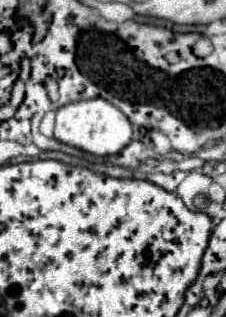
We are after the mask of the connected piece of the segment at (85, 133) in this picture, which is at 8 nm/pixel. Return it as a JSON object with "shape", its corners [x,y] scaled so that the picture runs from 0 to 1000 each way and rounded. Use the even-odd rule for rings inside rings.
{"shape":[[[425,306],[425,312],[301,325],[301,331],[265,338],[248,350],[239,438],[257,438],[265,451],[292,451],[292,457],[319,457],[336,470],[363,470],[381,483],[434,489],[434,495],[513,489],[584,445],[584,388],[496,325]]]}

